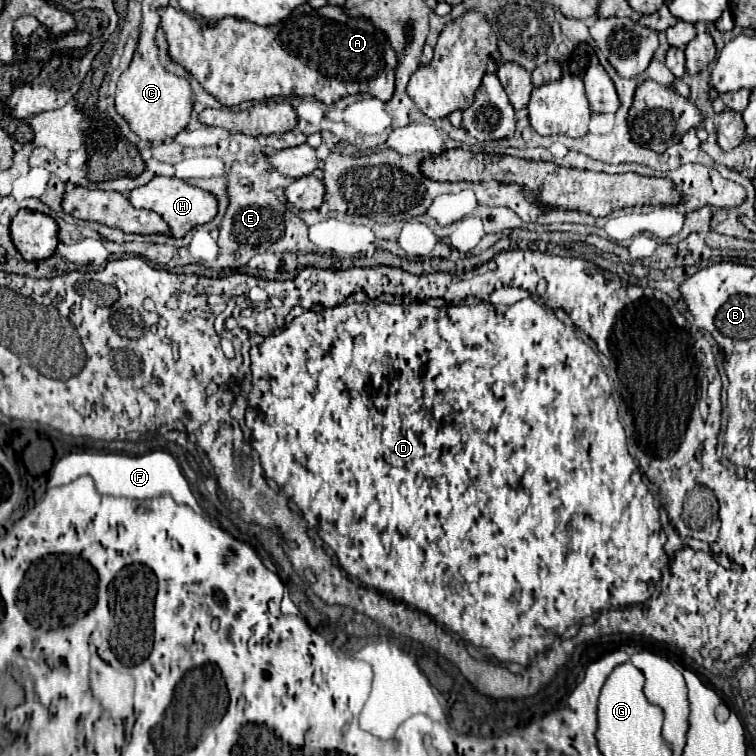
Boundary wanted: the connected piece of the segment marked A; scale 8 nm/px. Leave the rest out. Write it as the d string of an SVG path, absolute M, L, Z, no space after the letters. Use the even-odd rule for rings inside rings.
M308 4L298 6L280 26L258 26L246 20L222 18L214 28L202 28L192 16L172 6L160 8L162 30L166 32L170 58L184 66L222 106L238 106L242 102L254 102L274 96L314 96L324 104L334 104L344 96L372 94L382 102L388 102L396 90L396 66L400 62L396 50L388 42L382 30L372 26L372 20L364 16L350 16L342 6L324 6L314 10Z

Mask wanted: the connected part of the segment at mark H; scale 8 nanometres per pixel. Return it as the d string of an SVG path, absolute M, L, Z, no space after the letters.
M164 176L152 178L148 184L130 192L130 202L136 208L146 208L146 210L158 212L168 222L170 234L174 238L184 238L194 226L206 224L218 214L218 198L214 194L210 194L208 190L196 188L180 178L164 178Z

